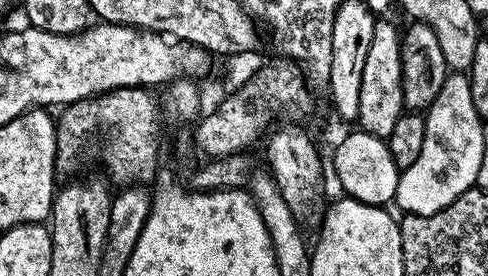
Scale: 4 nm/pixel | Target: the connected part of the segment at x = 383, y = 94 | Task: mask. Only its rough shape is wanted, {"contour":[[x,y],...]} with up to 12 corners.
{"contour":[[374,27],[357,128],[388,139],[404,103],[402,33]]}

